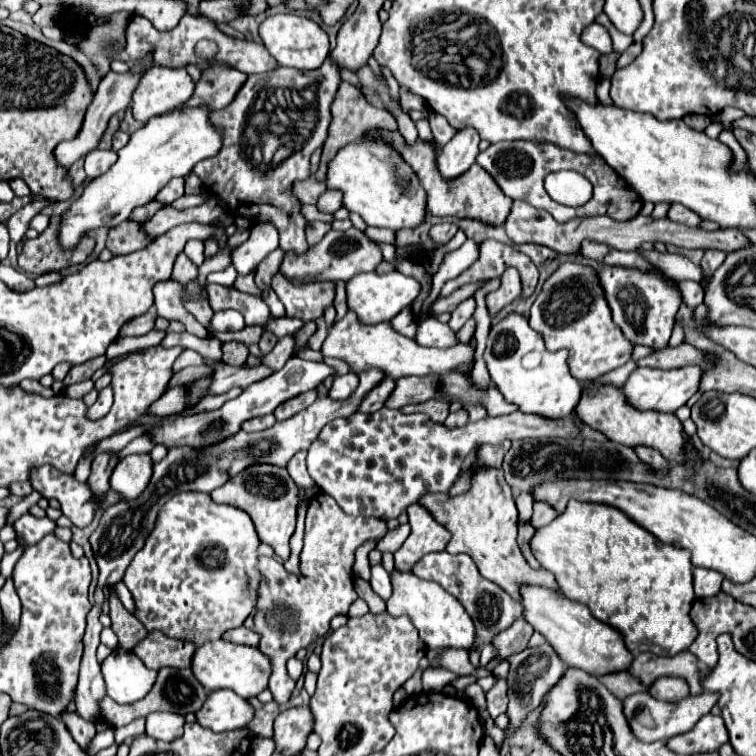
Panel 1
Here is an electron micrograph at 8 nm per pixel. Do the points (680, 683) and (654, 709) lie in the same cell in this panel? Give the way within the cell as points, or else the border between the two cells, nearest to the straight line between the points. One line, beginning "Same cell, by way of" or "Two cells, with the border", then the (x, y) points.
Two cells, with the border (648, 691), (654, 698), (656, 698), (656, 700), (663, 700), (669, 703), (680, 702), (680, 700), (684, 700), (684, 698), (687, 698), (690, 694)

